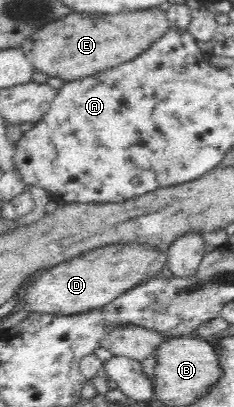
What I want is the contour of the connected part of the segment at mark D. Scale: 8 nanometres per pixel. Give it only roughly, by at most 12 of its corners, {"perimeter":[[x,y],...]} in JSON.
{"perimeter":[[109,243],[36,274],[17,309],[72,315],[161,274],[166,251]]}

